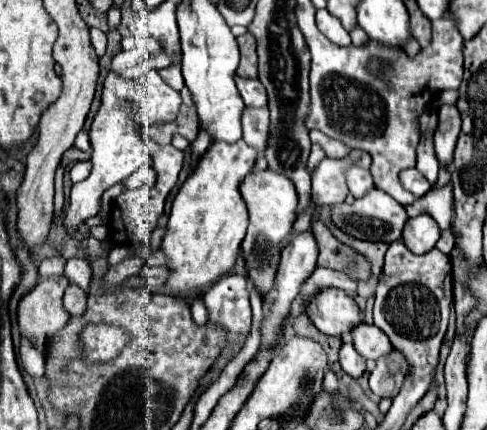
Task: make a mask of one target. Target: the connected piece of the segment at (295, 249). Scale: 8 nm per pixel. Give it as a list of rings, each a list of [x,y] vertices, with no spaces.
[[[304,231],[294,235],[294,239],[284,247],[282,251],[282,261],[278,267],[278,275],[276,275],[276,287],[266,295],[268,301],[264,303],[264,323],[262,323],[262,347],[274,345],[280,341],[280,329],[284,319],[288,317],[288,309],[292,299],[296,297],[300,285],[306,281],[306,277],[316,269],[316,257],[318,257],[318,243],[312,235],[312,231]]]

